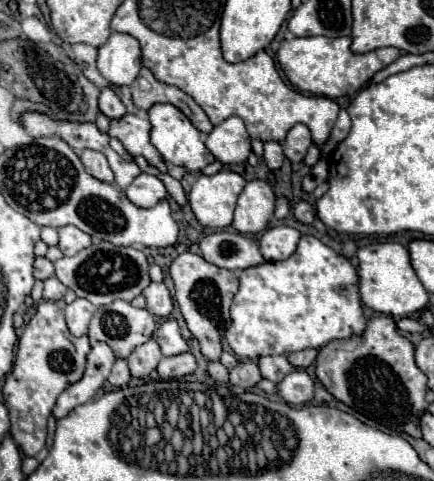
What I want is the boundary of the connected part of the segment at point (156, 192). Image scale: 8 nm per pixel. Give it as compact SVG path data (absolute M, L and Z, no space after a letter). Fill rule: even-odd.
M142 172L128 188L124 188L124 194L138 208L152 208L154 204L164 200L168 192L158 176Z

